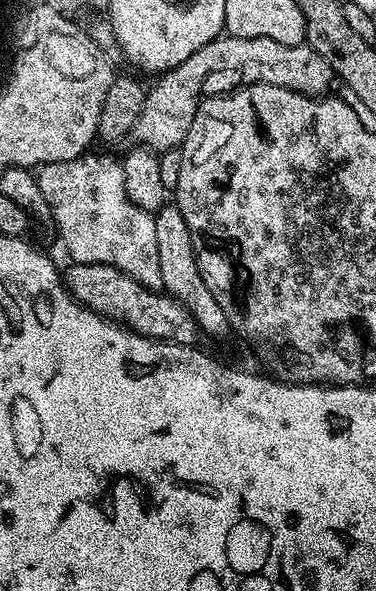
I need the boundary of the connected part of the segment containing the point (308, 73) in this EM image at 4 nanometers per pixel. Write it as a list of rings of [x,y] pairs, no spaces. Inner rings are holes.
[[[227,33],[202,45],[198,53],[190,53],[182,65],[163,72],[159,79],[152,88],[147,88],[141,116],[130,134],[132,139],[136,138],[137,144],[150,147],[157,153],[183,144],[201,103],[213,95],[226,95],[241,87],[265,83],[320,97],[334,83],[330,65],[307,42],[282,45],[270,41],[270,37],[234,37]]]

